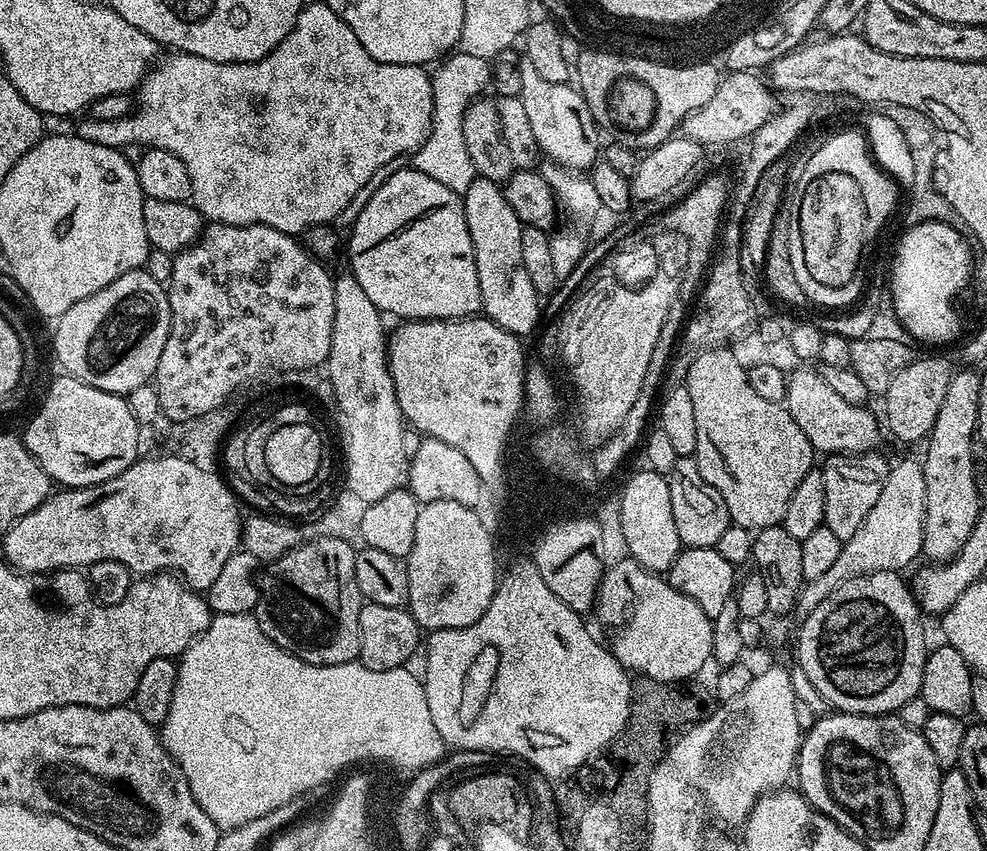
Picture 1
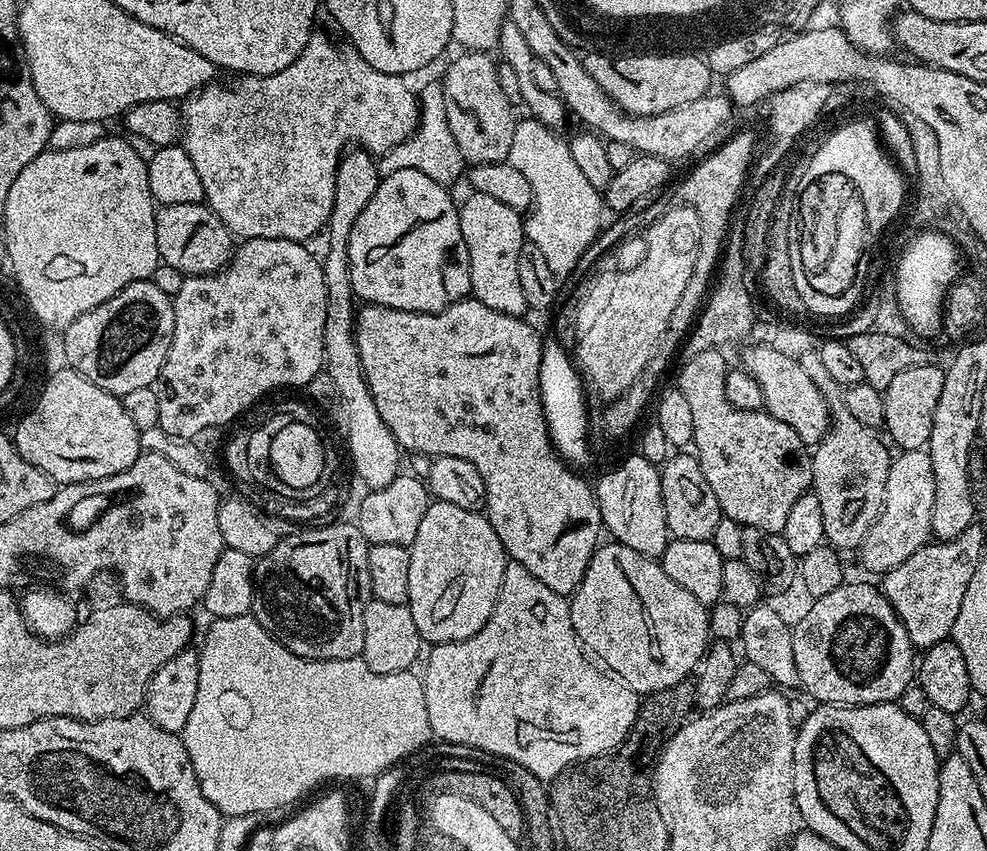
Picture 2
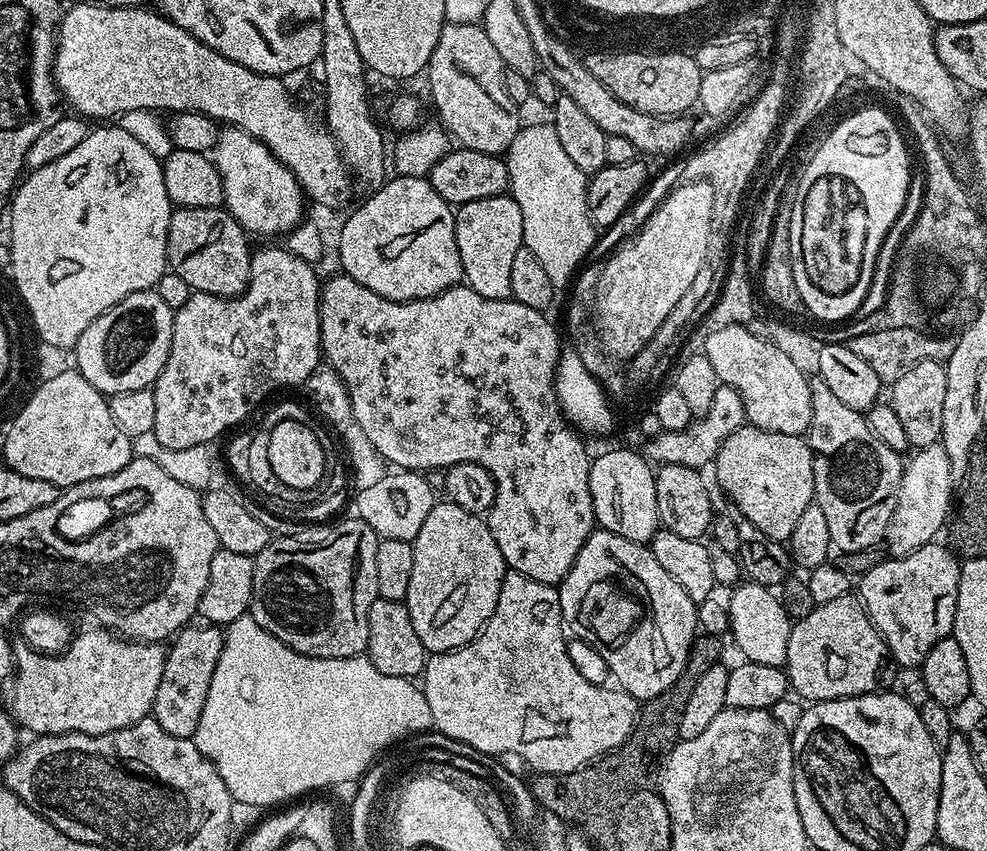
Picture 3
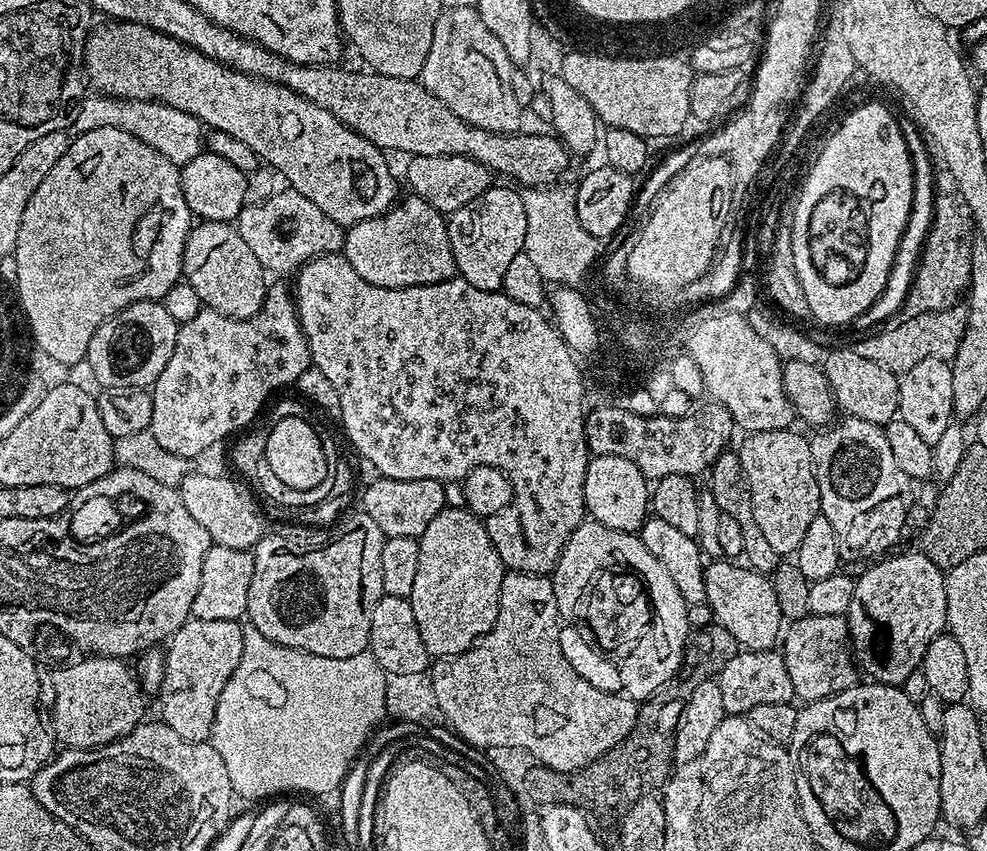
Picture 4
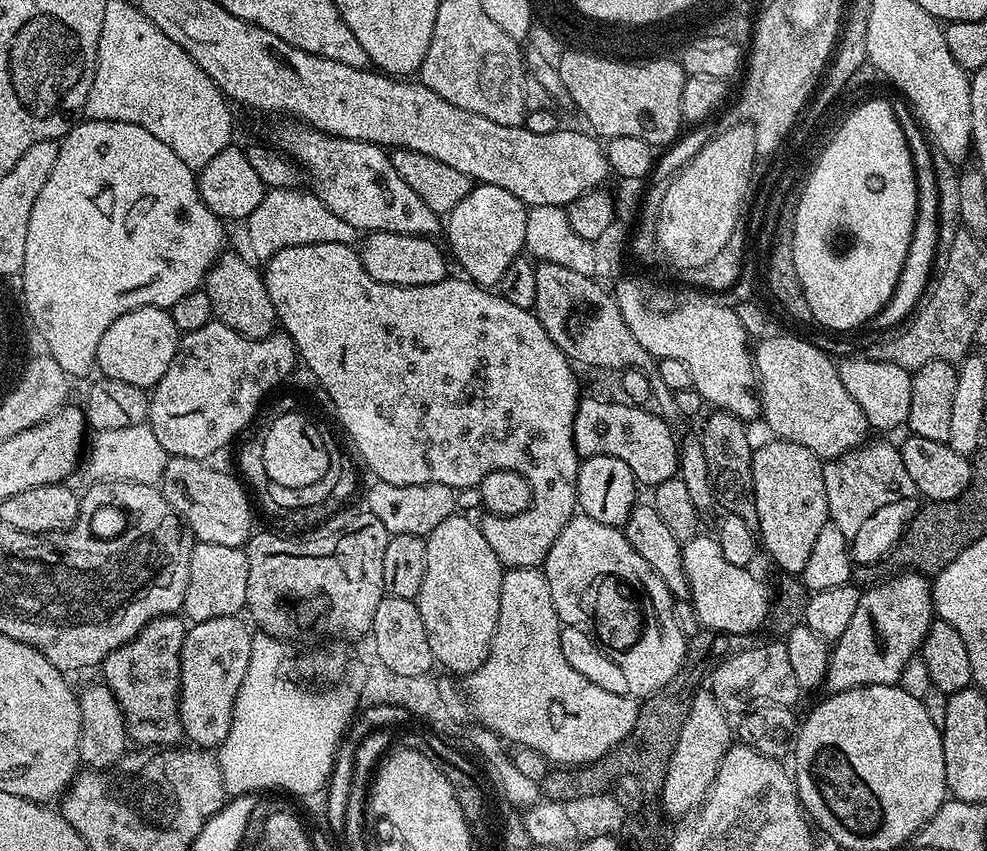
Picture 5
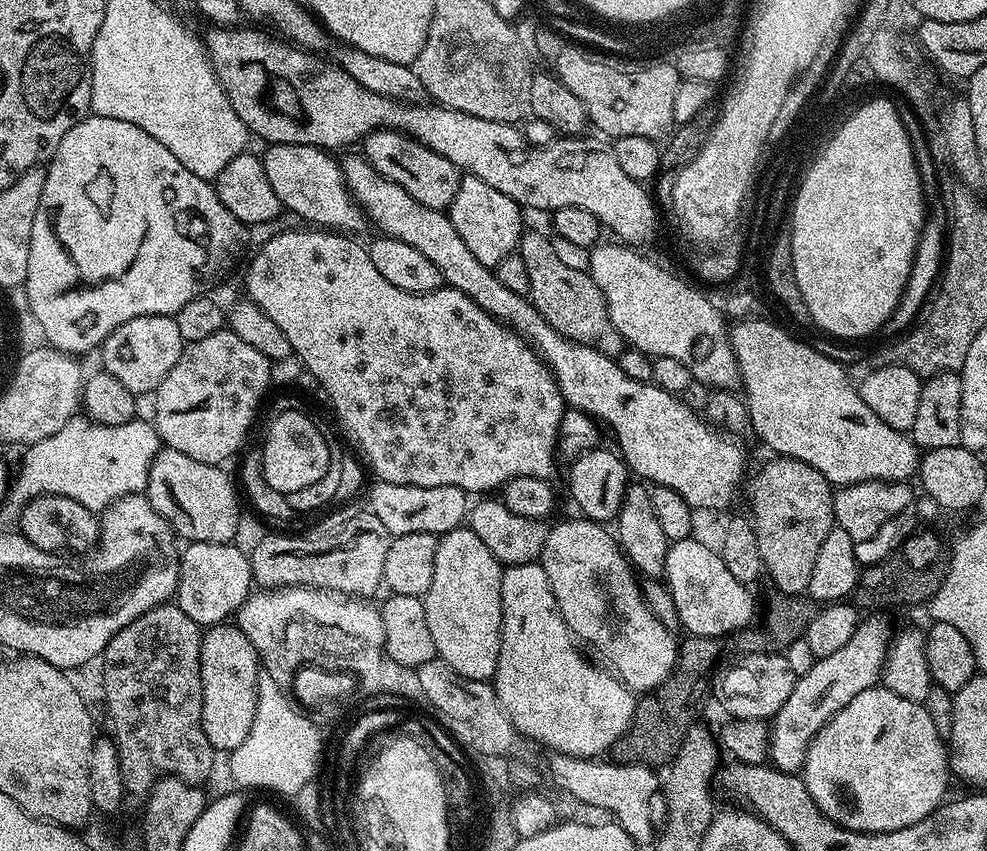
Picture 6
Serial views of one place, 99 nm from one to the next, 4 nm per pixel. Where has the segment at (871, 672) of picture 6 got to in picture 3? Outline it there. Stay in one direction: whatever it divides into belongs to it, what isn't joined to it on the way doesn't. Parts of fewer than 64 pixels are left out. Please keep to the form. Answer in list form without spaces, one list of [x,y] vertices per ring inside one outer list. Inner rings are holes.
[[[933,542],[914,550],[914,554],[884,558],[881,564],[866,569],[860,580],[858,599],[901,669],[919,669],[932,647],[952,635],[961,561],[948,548]]]

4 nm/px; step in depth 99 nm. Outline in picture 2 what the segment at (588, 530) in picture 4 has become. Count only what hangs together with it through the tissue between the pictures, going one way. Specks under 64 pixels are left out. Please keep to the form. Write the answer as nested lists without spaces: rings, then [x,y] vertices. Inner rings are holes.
[[[604,542],[597,547],[596,553],[590,558],[590,566],[586,566],[586,574],[582,578],[582,582],[570,597],[568,609],[576,631],[576,639],[590,652],[592,648],[591,655],[615,679],[624,681],[637,694],[661,692],[667,688],[683,685],[687,681],[684,679],[688,675],[689,679],[697,671],[700,659],[703,658],[710,643],[709,609],[706,605],[698,602],[698,598],[691,596],[687,590],[682,590],[682,586],[678,586],[678,582],[666,578],[659,559],[643,556],[630,550],[630,546],[622,546],[615,542]],[[626,584],[634,586],[640,592],[642,600],[646,600],[646,602],[654,604],[658,600],[658,596],[662,596],[662,612],[664,614],[662,614],[662,636],[660,636],[662,642],[660,644],[654,644],[652,636],[638,638],[638,624],[636,624],[638,620],[634,620],[634,610],[626,612],[626,594],[628,594]]]

